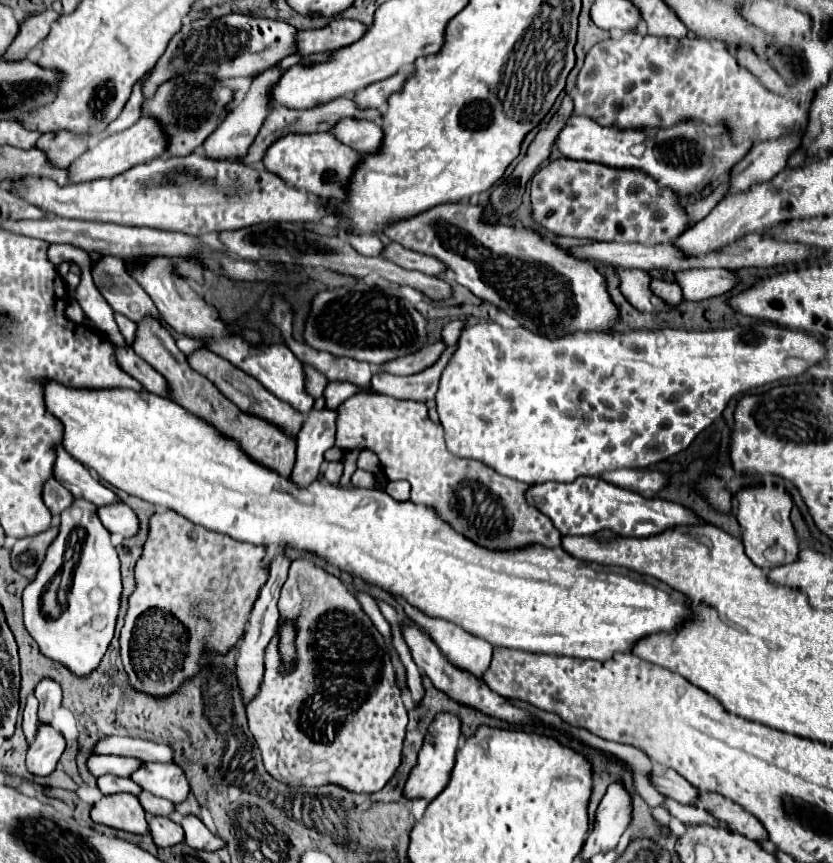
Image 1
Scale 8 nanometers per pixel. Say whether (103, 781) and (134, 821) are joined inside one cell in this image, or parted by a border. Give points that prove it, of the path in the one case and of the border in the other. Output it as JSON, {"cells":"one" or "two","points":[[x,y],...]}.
{"cells":"two","points":[[104,795],[109,796],[110,794],[128,793],[137,796]]}

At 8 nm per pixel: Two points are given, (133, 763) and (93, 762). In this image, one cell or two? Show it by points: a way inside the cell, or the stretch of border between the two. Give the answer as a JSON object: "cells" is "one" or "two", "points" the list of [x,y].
{"cells":"one","points":[[113,764]]}

